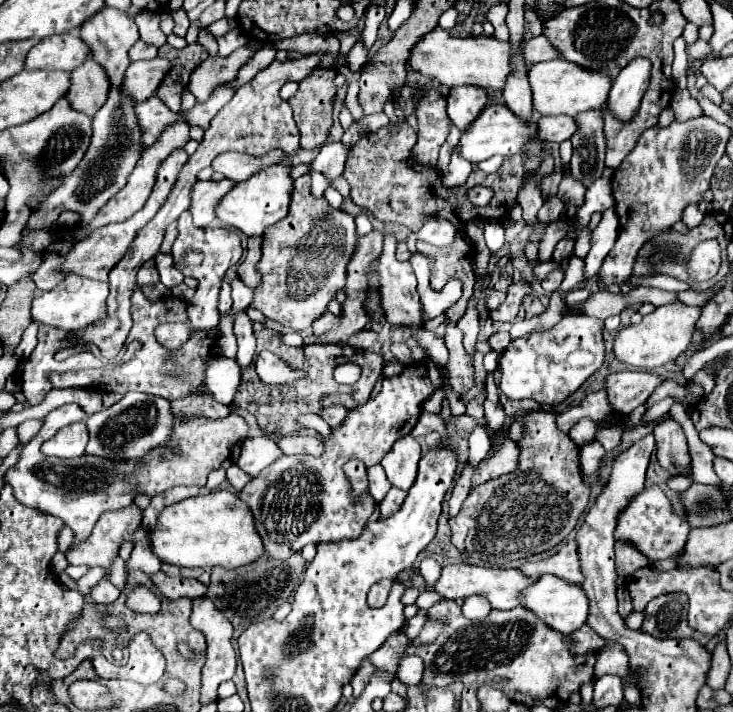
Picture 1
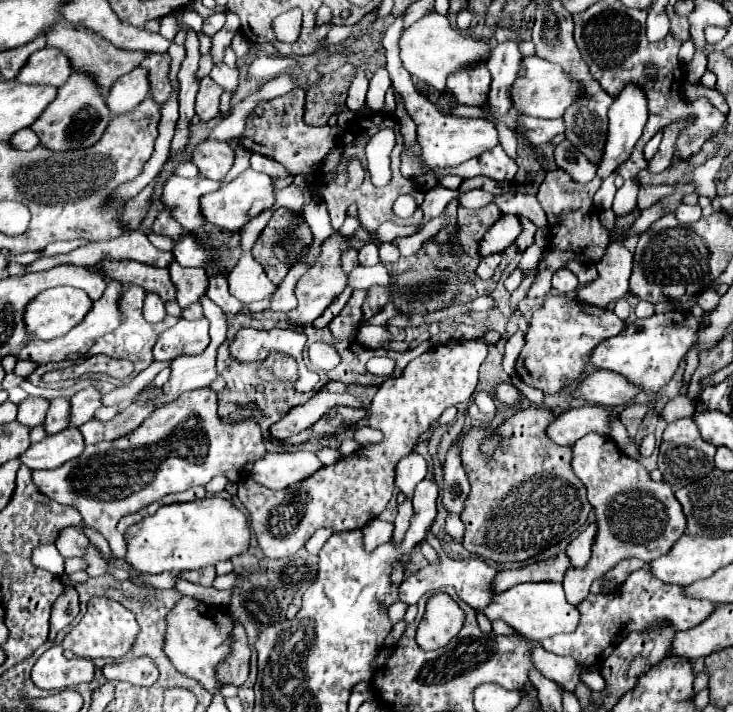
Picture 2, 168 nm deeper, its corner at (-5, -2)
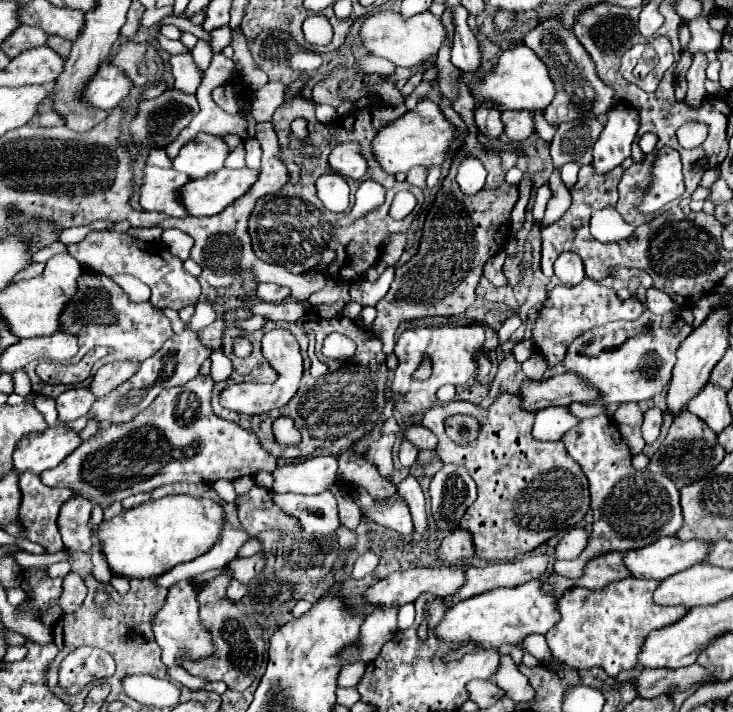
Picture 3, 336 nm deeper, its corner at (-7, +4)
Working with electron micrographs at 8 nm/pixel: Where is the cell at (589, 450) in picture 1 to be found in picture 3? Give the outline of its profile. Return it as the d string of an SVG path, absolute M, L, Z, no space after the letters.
M606 415L584 419L562 437L562 443L566 445L570 457L582 467L588 477L592 497L590 507L594 511L592 533L584 553L574 561L554 561L554 571L562 577L576 579L584 569L584 561L590 561L592 557L610 551L626 553L628 549L642 549L660 537L674 535L682 527L678 487L664 475L636 471L632 467L630 449L620 437L622 435L616 423Z

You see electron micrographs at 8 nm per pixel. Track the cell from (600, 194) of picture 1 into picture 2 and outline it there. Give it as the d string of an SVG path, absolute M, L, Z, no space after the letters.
M624 87L624 91L614 99L614 103L612 103L612 107L608 111L608 119L610 119L610 123L608 123L608 139L606 139L606 145L604 145L602 159L598 163L598 177L600 179L606 179L610 173L614 173L616 167L630 157L636 141L640 139L642 129L644 129L646 119L648 119L644 91L640 87Z

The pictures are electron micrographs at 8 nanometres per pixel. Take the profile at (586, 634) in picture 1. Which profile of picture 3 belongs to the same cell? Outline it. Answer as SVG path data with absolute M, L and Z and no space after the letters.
M628 577L608 585L604 591L590 591L584 587L564 591L560 597L562 619L546 633L554 657L572 669L602 667L610 677L616 677L624 669L634 669L644 637L664 625L672 625L672 621L680 621L688 611L684 605L656 605L652 601L656 585L660 583L652 579Z

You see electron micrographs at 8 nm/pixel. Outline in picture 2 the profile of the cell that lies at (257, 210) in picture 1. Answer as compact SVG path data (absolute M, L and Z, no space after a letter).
M246 169L234 181L222 183L218 191L204 195L200 199L200 209L202 209L202 215L204 215L204 219L208 223L212 223L212 225L216 225L220 229L240 231L240 227L244 227L260 211L270 209L274 205L274 199L276 197L274 197L272 179L266 173L256 173L254 169Z

